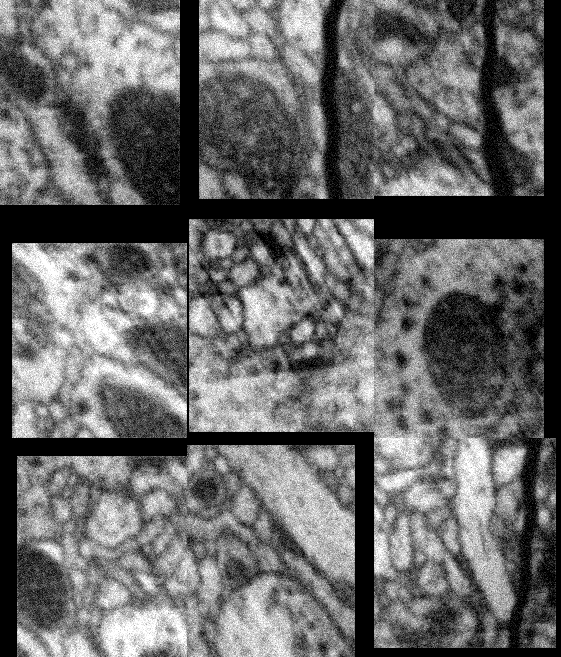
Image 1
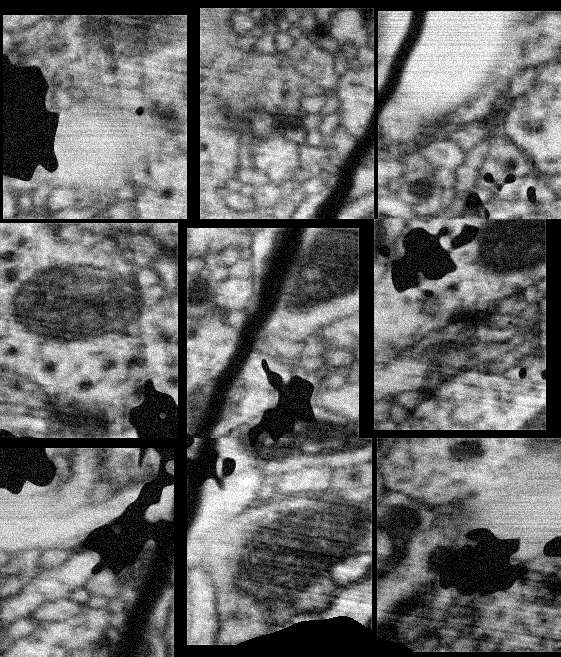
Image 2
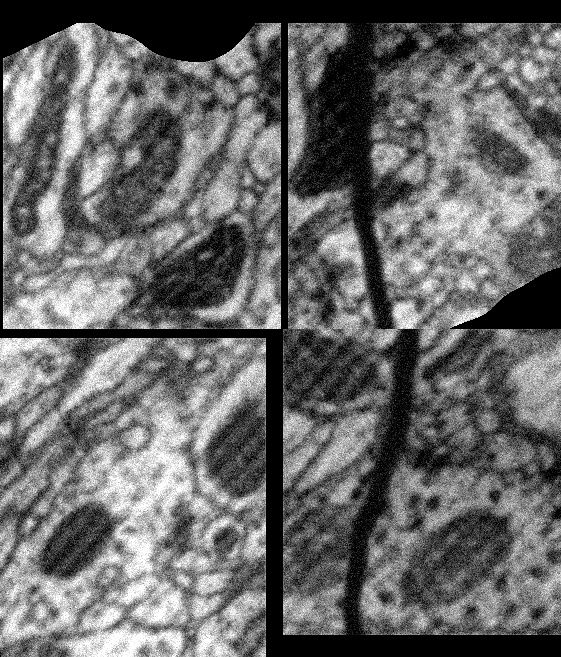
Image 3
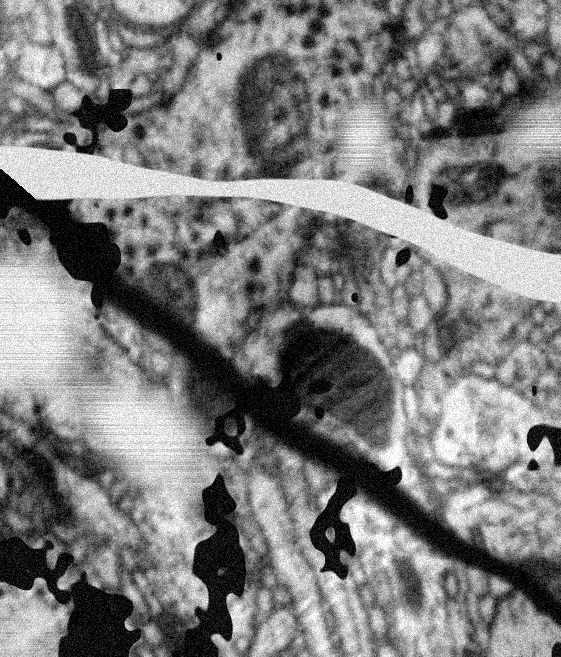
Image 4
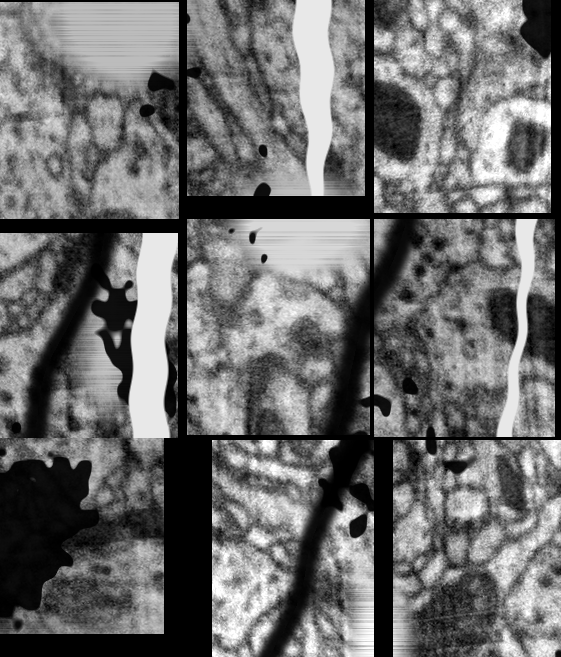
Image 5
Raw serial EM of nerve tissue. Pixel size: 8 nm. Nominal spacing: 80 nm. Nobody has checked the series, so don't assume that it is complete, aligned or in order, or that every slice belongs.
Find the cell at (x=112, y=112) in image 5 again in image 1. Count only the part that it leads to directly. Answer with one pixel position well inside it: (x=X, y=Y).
(x=237, y=566)

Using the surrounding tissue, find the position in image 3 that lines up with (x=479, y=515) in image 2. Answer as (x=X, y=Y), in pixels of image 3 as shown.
(x=16, y=282)

